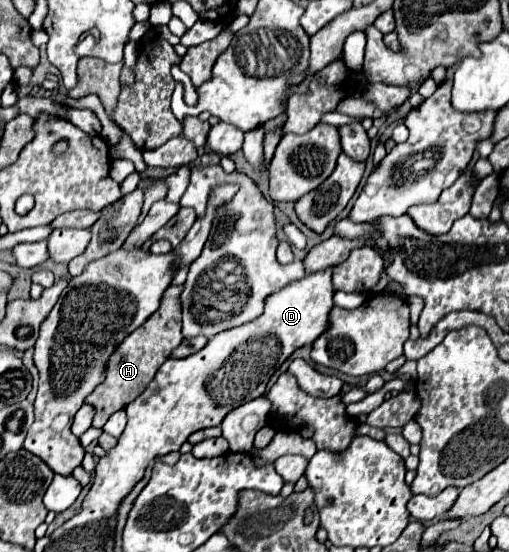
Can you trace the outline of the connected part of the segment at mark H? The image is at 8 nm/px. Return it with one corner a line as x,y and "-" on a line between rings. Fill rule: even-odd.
170,286
164,292
160,308
152,314
152,318
148,318
148,322
140,326
140,330
134,330
128,338
124,338
124,342
116,346
112,358
108,358
108,370
106,370
104,382
100,382
100,386
96,386
96,390
84,400
84,404
94,406
96,410
92,420
94,428
102,428
110,414
126,408
140,394
140,390
144,390
150,384
150,380
156,374
156,368
164,364
170,358
172,350
178,348
180,342
184,340
182,326
180,326
180,290
182,288
184,286

